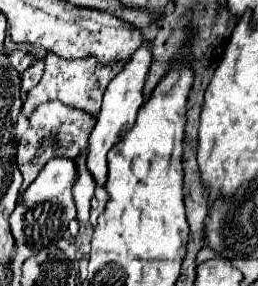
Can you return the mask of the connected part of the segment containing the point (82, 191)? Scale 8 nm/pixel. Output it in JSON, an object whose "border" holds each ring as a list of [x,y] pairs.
{"border":[[[85,151],[79,157],[75,157],[75,167],[77,167],[77,179],[71,191],[73,191],[73,201],[77,207],[77,221],[87,223],[89,221],[89,201],[97,185],[95,185],[95,179],[91,179],[91,173],[87,169]]]}

